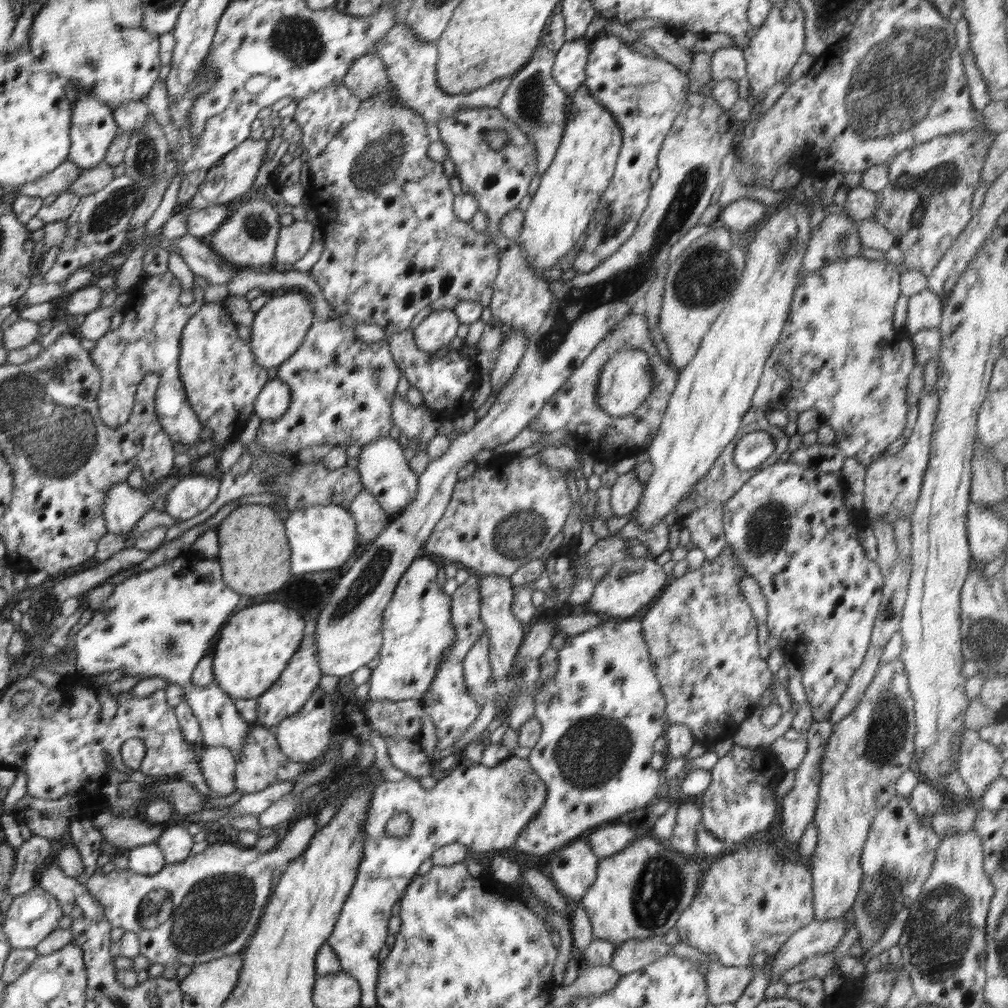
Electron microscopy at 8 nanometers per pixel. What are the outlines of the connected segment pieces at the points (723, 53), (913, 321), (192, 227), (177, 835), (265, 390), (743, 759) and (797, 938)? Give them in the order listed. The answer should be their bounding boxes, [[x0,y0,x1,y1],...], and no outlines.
[[710,46,747,84],[905,288,945,336],[177,202,228,238],[156,825,194,865],[253,378,290,421],[701,746,784,847],[771,919,846,982]]

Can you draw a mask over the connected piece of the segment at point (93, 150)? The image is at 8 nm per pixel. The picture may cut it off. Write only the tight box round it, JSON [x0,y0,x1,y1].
[67,81,116,171]

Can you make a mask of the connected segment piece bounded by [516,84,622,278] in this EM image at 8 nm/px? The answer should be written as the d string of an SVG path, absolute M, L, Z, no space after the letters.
M582 84L573 95L561 143L524 211L523 227L516 239L529 266L535 270L536 276L542 278L547 268L561 264L562 258L577 247L578 238L590 224L598 201L613 178L622 144L618 123L590 96L588 88Z

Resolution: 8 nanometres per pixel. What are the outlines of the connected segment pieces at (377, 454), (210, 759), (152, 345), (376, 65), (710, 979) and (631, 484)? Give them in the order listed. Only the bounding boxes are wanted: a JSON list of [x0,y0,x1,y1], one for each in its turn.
[[356,436,419,520],[199,746,235,797],[90,270,207,444],[342,52,392,100],[705,961,755,1005],[610,469,645,518]]

